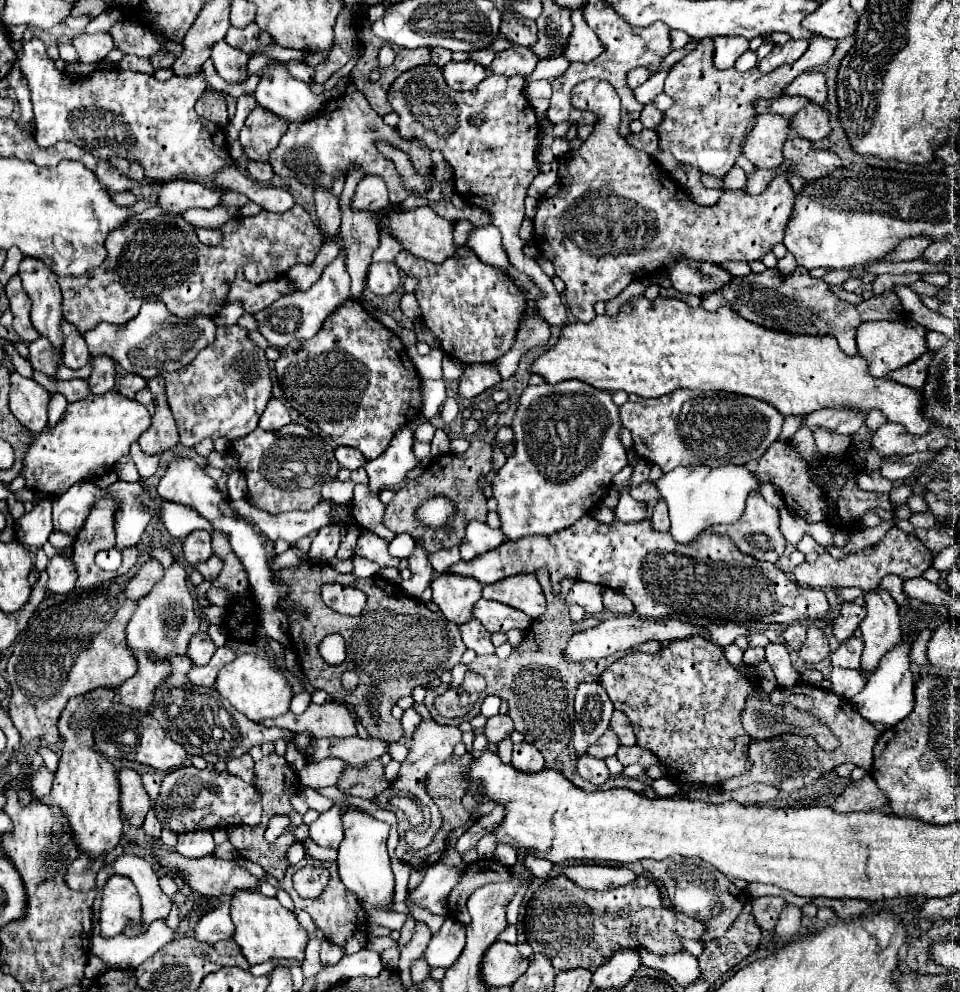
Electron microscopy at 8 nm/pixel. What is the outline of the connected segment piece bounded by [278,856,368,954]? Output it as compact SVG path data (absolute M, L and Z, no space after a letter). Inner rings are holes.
M304 856L304 860L302 860L300 864L296 864L296 866L292 866L292 868L286 870L284 878L282 878L278 884L280 884L282 890L286 890L286 892L290 894L290 898L294 900L294 906L296 906L296 908L302 908L302 910L306 910L306 912L312 916L312 920L316 922L316 926L324 932L324 936L326 936L330 942L334 942L334 944L346 948L348 954L354 954L354 952L360 950L360 946L362 946L362 948L366 946L366 940L368 940L368 934L366 934L366 930L368 930L366 912L364 912L364 908L360 906L356 894L350 892L348 888L344 888L344 884L340 882L340 876L338 876L338 870L336 870L336 864L334 864L334 862L320 862L320 860L314 860L314 858L310 858L310 856ZM306 864L322 864L322 866L326 866L326 868L330 870L328 886L324 888L324 892L322 892L316 900L300 898L300 896L296 894L294 886L292 886L292 874L296 872L296 868L302 868L302 866L306 866ZM360 928L362 928L362 940L360 940Z

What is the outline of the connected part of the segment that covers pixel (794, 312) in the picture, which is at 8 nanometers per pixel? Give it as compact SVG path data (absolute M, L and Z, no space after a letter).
M768 268L762 274L748 274L742 278L732 278L726 288L720 288L716 292L704 292L700 296L702 306L706 310L718 310L720 306L730 306L734 312L738 312L742 318L756 322L764 328L774 328L782 332L792 334L832 334L836 336L842 352L848 356L858 354L856 350L856 328L860 322L870 320L900 320L902 308L900 298L894 294L894 290L886 290L884 294L872 296L870 300L864 300L858 306L852 306L848 302L838 300L830 290L828 284L820 278L808 276L808 270L796 268L790 274L782 274L776 268Z

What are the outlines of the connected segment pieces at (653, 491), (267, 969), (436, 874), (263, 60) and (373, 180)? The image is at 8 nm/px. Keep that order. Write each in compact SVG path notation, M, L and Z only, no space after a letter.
M646 480L640 486L632 486L630 494L632 494L632 498L636 498L640 502L646 502L646 504L656 502L660 498L660 492L658 492L658 488L656 488L656 484L652 480Z
M274 960L274 961L267 961L261 964L257 964L252 966L250 969L250 973L254 976L268 976L274 967L277 966L286 966L286 967L301 967L302 964L297 960Z
M436 862L434 866L426 870L424 882L418 884L414 890L406 892L406 904L422 906L430 910L432 914L446 918L448 916L448 906L446 906L448 894L458 884L464 868L466 864L462 864L460 868L450 868L442 862Z
M252 56L250 62L248 62L248 72L260 76L260 72L264 72L264 68L266 68L268 64L272 64L272 62L274 62L274 60L270 60L270 58L266 58L266 56Z
M366 176L358 188L356 188L356 196L352 200L352 208L356 210L382 210L386 208L388 202L388 188L384 184L384 180L380 180L380 176Z

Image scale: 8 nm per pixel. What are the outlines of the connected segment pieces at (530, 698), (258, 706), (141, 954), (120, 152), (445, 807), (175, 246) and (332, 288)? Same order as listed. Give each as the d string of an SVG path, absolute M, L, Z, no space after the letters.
M540 570L536 572L536 578L546 594L548 600L548 610L536 618L532 622L532 626L526 630L526 638L524 642L510 654L508 660L500 660L496 656L476 656L470 662L470 670L476 670L480 676L484 676L486 681L485 691L477 700L474 709L468 712L465 718L447 719L439 715L434 708L434 698L444 694L450 688L450 684L441 683L435 689L427 689L424 698L424 704L428 708L432 718L441 725L453 725L458 727L463 720L469 721L480 713L481 704L486 696L496 695L504 698L508 702L508 716L514 720L516 730L524 734L524 740L528 740L530 744L536 744L536 748L542 752L546 768L558 770L562 772L574 786L588 790L588 786L592 786L590 782L584 782L578 772L576 772L576 750L572 748L573 723L575 718L574 710L574 692L582 682L600 682L600 674L604 672L604 668L608 668L612 662L616 662L618 658L624 654L612 654L610 658L602 658L602 660L592 660L592 662L584 662L584 664L570 664L562 658L562 650L566 648L566 640L574 634L580 632L584 628L592 628L596 626L596 618L590 620L580 620L580 622L572 622L568 616L568 604L566 604L566 592L568 588L572 588L572 580L564 578L560 582L560 592L552 592L552 584L550 584L550 574Z
M262 652L236 656L236 660L226 664L218 672L214 688L238 712L242 712L248 720L254 720L254 722L262 722L266 718L276 718L276 716L286 714L290 700L292 700L292 688L290 688L288 680L284 678L282 670L276 668L276 664Z
M154 920L146 934L126 936L118 934L104 938L100 934L92 936L90 954L100 958L110 968L138 968L146 958L154 956L162 946L174 940L174 930L168 928L166 920Z
M32 38L28 42L20 40L22 48L18 52L18 64L22 74L28 80L30 94L32 94L32 110L34 110L34 140L40 146L52 146L58 140L74 142L92 152L96 158L114 158L122 156L128 160L136 160L146 168L148 178L168 180L178 174L194 176L206 188L220 188L210 182L220 168L234 164L228 158L226 150L226 134L214 122L200 118L194 110L198 98L206 90L206 80L202 76L174 76L166 82L156 80L154 76L112 68L112 70L96 70L88 76L68 76L54 66L54 60L48 58L46 46Z
M466 752L456 762L444 762L440 766L434 766L428 774L428 790L434 802L442 808L442 814L448 814L448 818L454 818L456 826L462 826L468 822L468 812L462 806L462 796L468 788L468 764L474 760L474 754Z
M294 204L292 210L282 214L260 212L258 216L238 216L222 224L222 242L214 246L202 246L194 234L194 228L182 216L158 216L154 220L146 220L134 226L118 228L108 238L108 258L94 270L82 276L60 276L58 284L62 293L62 313L66 322L74 324L82 334L94 328L100 322L110 324L126 324L132 320L144 302L162 300L178 318L192 320L196 316L214 318L222 304L226 302L226 294L234 282L236 272L242 268L246 280L254 284L262 284L268 280L276 280L284 276L296 264L312 264L320 246L322 236L310 214Z
M344 254L340 256L322 272L320 280L312 284L306 292L296 292L292 296L284 296L276 300L276 304L270 304L268 308L254 314L260 334L268 340L272 348L284 348L290 344L290 340L308 340L314 338L322 326L322 322L344 302L352 300L350 294L350 276L346 272Z

